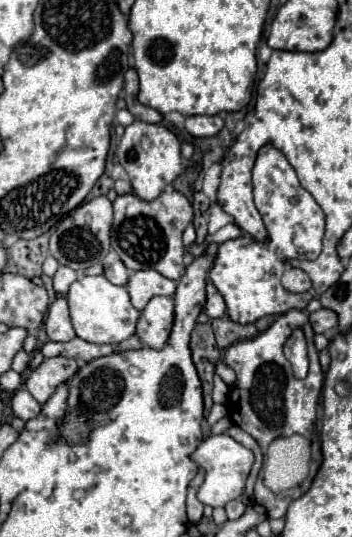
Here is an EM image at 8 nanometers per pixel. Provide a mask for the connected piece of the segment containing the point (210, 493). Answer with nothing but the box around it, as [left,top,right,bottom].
[193,433,253,507]

